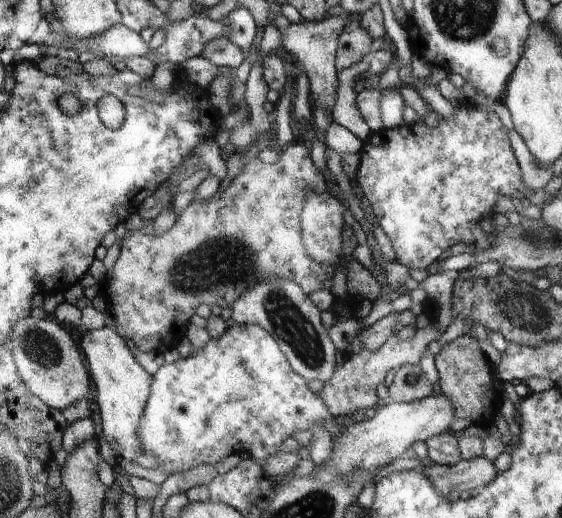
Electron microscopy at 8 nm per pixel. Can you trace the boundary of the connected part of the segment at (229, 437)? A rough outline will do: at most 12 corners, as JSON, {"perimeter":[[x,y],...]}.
{"perimeter":[[234,324],[155,374],[171,475],[344,426],[272,335]]}

